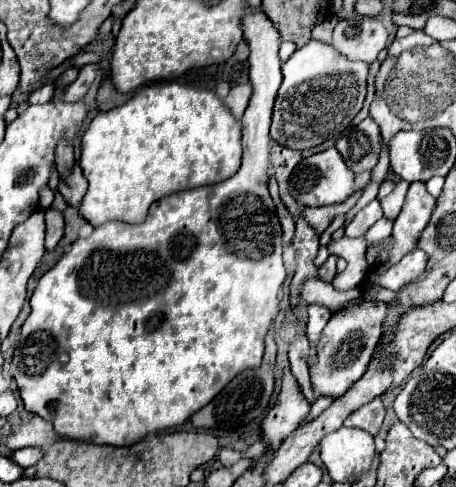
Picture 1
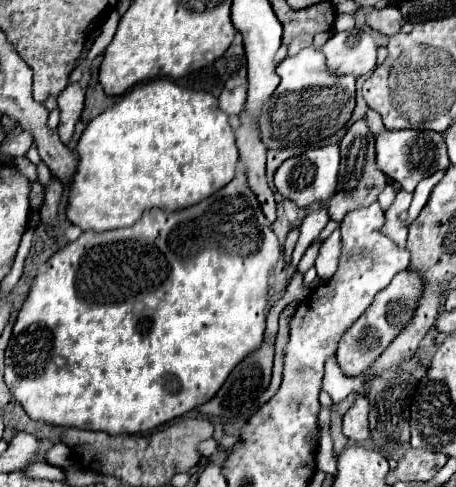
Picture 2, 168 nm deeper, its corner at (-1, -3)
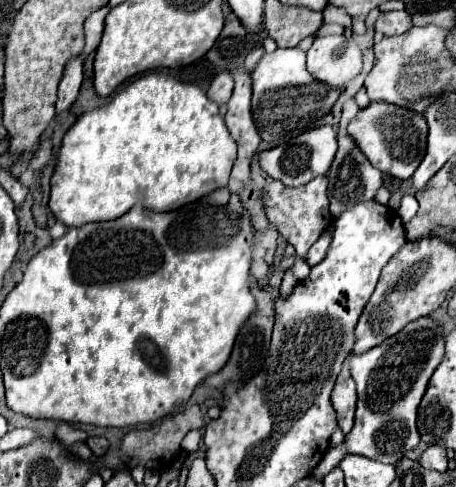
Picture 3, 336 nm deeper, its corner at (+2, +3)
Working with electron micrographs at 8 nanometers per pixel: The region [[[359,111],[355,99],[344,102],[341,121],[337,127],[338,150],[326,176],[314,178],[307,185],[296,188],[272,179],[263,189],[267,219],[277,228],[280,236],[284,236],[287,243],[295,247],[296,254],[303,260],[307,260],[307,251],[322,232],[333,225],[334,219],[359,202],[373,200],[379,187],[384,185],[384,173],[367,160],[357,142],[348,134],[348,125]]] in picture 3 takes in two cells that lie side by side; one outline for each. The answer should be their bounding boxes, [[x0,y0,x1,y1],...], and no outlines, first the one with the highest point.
[[326,99,384,219],[263,176,334,260]]

